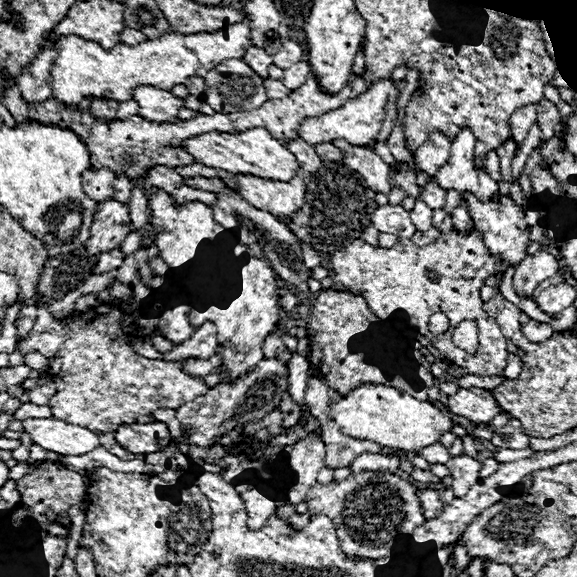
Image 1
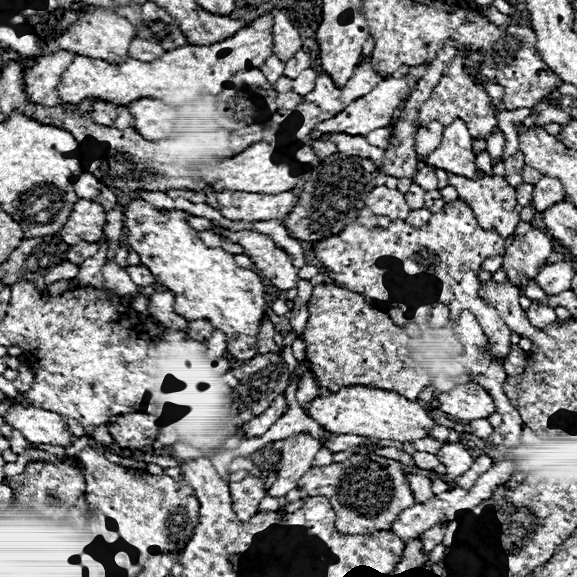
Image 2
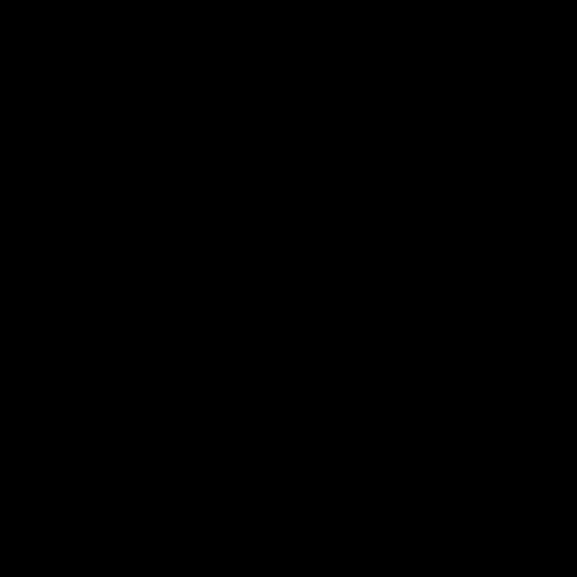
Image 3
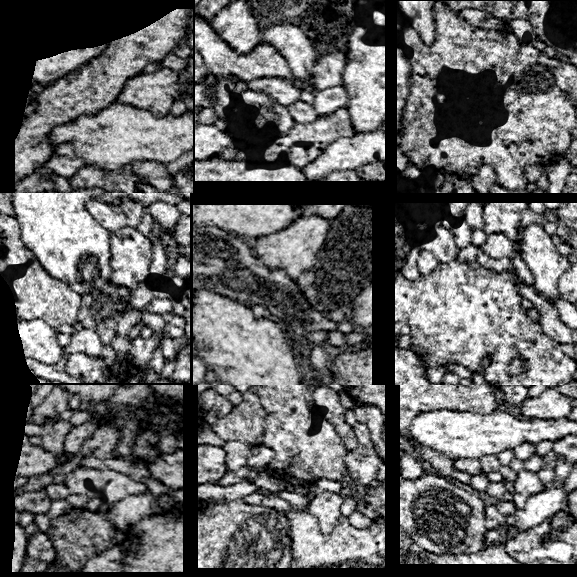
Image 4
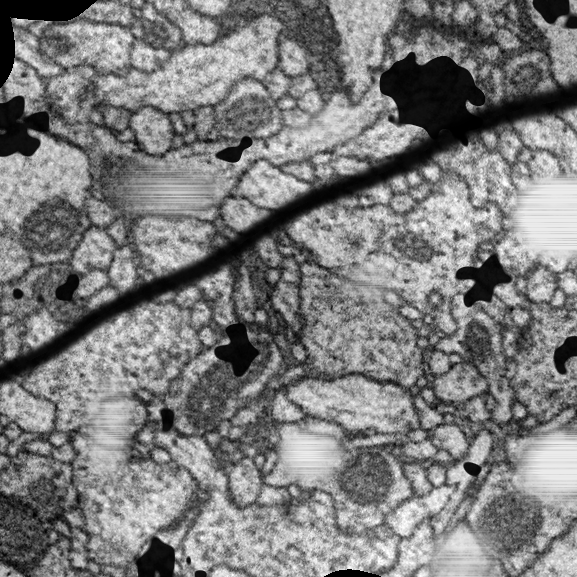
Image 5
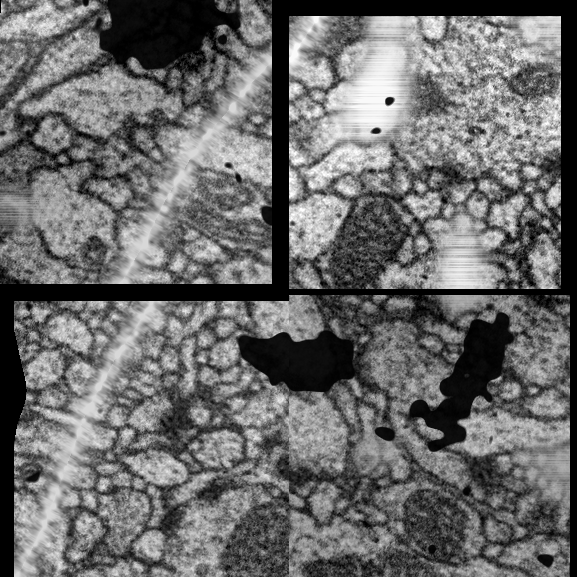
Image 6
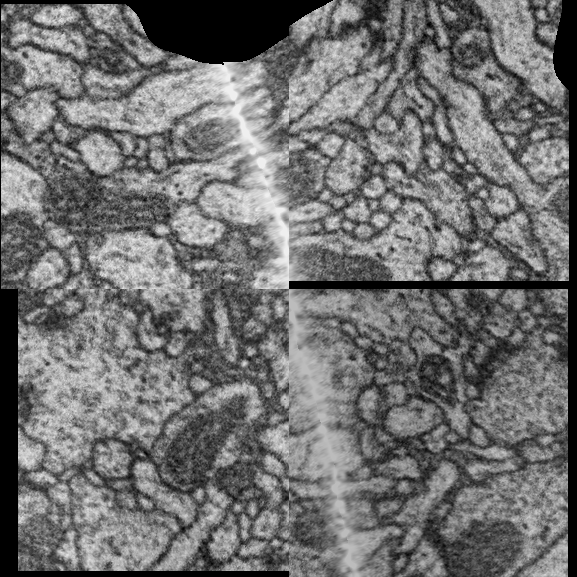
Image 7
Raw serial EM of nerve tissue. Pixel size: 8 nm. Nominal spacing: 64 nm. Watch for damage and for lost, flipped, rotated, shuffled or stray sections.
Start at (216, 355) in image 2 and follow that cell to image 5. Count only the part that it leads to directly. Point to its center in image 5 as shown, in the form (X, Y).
(201, 314)

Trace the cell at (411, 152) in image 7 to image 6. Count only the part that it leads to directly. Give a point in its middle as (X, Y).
(506, 215)

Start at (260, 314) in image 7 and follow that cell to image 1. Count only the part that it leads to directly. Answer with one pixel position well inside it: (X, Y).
(279, 243)

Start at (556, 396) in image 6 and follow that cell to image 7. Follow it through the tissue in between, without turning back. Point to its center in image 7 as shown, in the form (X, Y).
(419, 416)

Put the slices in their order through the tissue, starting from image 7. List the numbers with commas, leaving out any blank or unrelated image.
7, 5, 2, 1, 4, 6

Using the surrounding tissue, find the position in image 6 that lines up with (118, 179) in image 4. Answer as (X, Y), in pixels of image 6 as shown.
(112, 147)

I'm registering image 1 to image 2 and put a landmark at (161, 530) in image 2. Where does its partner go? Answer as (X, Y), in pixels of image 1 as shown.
(166, 531)

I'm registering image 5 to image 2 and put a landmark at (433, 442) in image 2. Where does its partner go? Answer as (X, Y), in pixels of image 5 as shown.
(433, 431)

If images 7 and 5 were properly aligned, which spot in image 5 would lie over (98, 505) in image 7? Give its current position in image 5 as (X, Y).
(106, 465)

